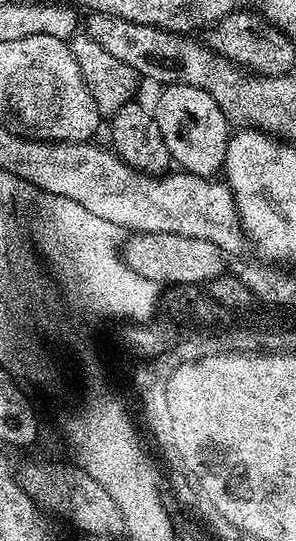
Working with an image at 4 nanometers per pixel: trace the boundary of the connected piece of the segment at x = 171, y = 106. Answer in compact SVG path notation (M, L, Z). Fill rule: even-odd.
M166 85L165 90L157 98L155 105L155 117L159 124L159 132L163 132L163 140L169 149L169 157L177 162L182 171L190 174L198 174L204 178L213 178L222 173L225 165L225 157L229 151L229 139L231 137L231 123L225 113L219 108L219 104L207 92L190 86Z

